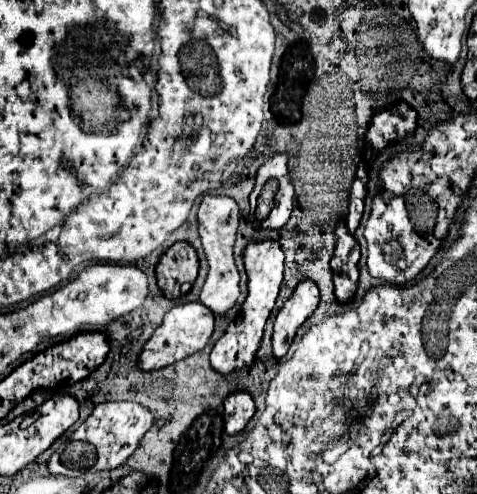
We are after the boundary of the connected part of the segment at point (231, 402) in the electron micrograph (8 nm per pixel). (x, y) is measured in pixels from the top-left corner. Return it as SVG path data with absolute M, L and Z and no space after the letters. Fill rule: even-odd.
M236 392L224 400L224 430L228 436L236 436L242 432L248 424L248 420L254 414L254 402L250 394L246 392Z

